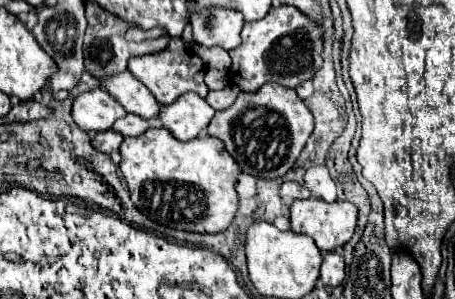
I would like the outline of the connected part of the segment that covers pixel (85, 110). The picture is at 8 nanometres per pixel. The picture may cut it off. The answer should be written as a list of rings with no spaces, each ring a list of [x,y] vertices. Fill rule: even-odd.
[[[97,88],[91,92],[83,92],[73,102],[73,120],[79,128],[87,132],[103,132],[113,126],[113,122],[125,116],[125,108],[109,96],[107,90]]]

